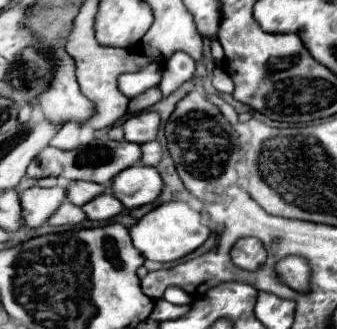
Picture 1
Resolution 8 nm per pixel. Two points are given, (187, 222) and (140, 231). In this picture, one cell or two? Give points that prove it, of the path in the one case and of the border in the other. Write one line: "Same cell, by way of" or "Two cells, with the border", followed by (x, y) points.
Same cell, by way of (164, 233)

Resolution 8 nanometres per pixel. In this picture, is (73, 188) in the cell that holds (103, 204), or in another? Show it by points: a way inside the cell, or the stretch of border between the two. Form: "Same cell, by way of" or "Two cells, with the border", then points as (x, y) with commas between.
Two cells, with the border (81, 206), (84, 206), (84, 203), (91, 202), (92, 199), (95, 199), (98, 195), (104, 194), (107, 190)

